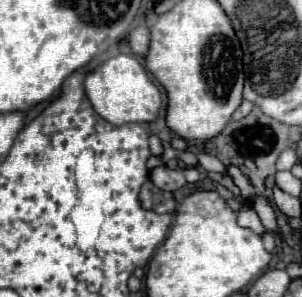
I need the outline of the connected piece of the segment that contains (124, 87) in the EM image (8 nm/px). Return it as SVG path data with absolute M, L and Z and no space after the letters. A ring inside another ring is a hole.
M118 54L102 64L98 64L84 80L86 96L92 102L94 110L106 118L110 124L128 124L128 122L154 122L160 114L162 92L152 82L144 66L132 54Z

